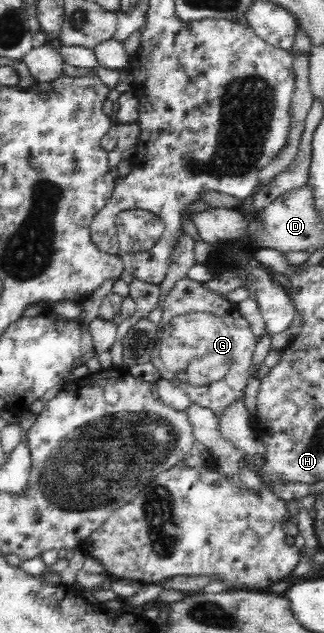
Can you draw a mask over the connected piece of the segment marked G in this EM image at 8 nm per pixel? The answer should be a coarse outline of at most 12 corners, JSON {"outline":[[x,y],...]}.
{"outline":[[168,292],[161,378],[218,418],[245,398],[257,342],[236,303]]}

